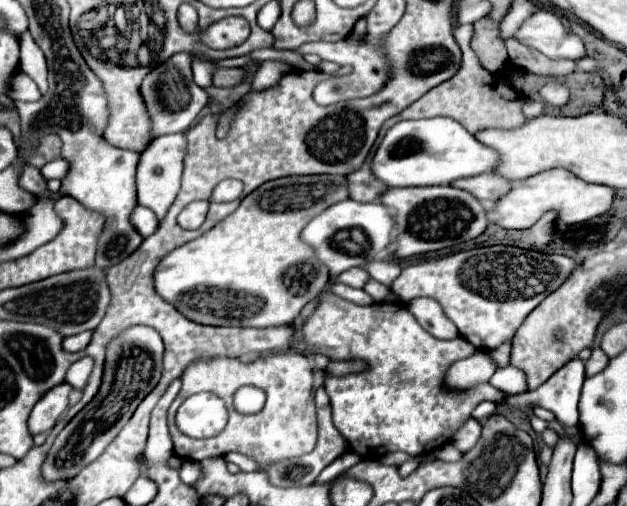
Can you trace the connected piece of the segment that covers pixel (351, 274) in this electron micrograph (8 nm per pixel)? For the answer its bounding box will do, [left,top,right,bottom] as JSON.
[337,269,369,289]

